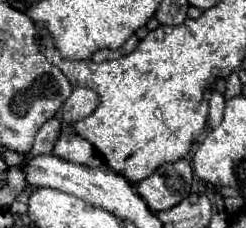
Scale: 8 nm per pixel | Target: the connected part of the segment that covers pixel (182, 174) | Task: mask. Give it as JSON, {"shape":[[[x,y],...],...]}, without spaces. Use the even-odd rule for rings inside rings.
{"shape":[[[181,159],[161,165],[147,179],[139,181],[137,193],[149,203],[153,211],[165,211],[189,197],[191,181],[193,169],[185,159]]]}

